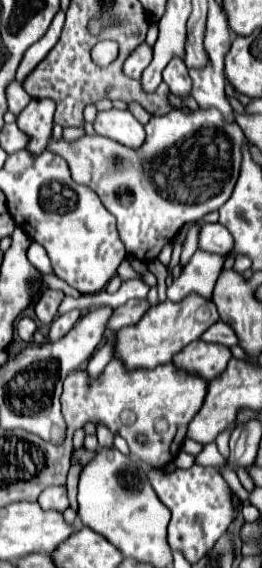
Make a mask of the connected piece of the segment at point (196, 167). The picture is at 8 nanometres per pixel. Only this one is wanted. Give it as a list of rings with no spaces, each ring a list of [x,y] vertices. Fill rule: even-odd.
[[[199,109],[191,113],[171,111],[165,117],[151,117],[151,121],[145,125],[145,133],[147,141],[141,151],[127,151],[127,147],[121,147],[117,141],[105,139],[101,135],[85,135],[75,143],[67,143],[63,139],[49,141],[47,149],[59,153],[67,161],[73,181],[91,187],[99,195],[105,209],[115,215],[117,231],[125,243],[127,253],[143,263],[149,263],[157,259],[161,249],[173,241],[175,233],[187,221],[203,219],[207,213],[217,211],[231,197],[239,177],[241,143],[245,141],[245,135],[239,125],[223,123],[221,113],[213,109]]]

